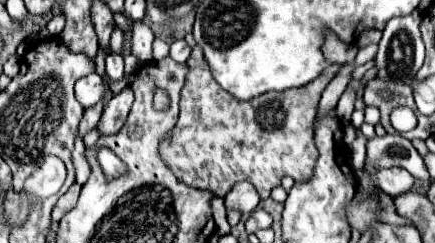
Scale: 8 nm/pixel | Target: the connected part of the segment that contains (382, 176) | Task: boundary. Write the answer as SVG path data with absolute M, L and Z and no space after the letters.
M391 167L391 169L385 169L385 171L377 171L373 175L373 181L389 197L397 197L397 195L403 195L403 193L411 191L411 187L415 183L413 175L409 175L409 171L405 171L401 167Z

